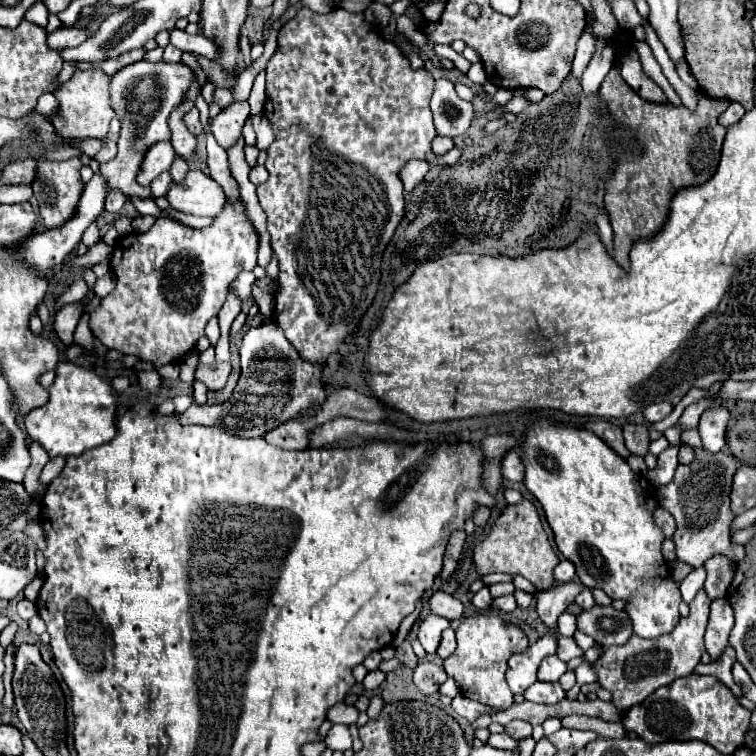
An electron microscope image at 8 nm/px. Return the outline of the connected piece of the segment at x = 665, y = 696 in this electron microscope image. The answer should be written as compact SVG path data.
M690 674L658 688L638 706L626 710L622 724L626 730L636 732L650 744L668 740L702 740L722 754L732 754L744 744L744 734L750 724L750 710L742 708L732 690L718 678Z

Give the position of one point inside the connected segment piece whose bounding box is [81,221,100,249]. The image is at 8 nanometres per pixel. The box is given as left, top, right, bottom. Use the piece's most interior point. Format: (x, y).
(91, 236)

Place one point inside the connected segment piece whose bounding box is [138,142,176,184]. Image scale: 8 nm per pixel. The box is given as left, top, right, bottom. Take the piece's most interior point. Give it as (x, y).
(159, 159)

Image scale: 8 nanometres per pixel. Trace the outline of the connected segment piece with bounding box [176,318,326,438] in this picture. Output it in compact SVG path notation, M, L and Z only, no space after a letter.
M272 318L242 334L240 362L242 374L230 400L212 406L192 404L182 414L176 414L180 424L218 426L230 436L256 438L264 436L270 428L276 428L278 424L300 416L302 412L306 412L306 408L310 408L312 404L320 404L326 398L322 368L306 362Z

